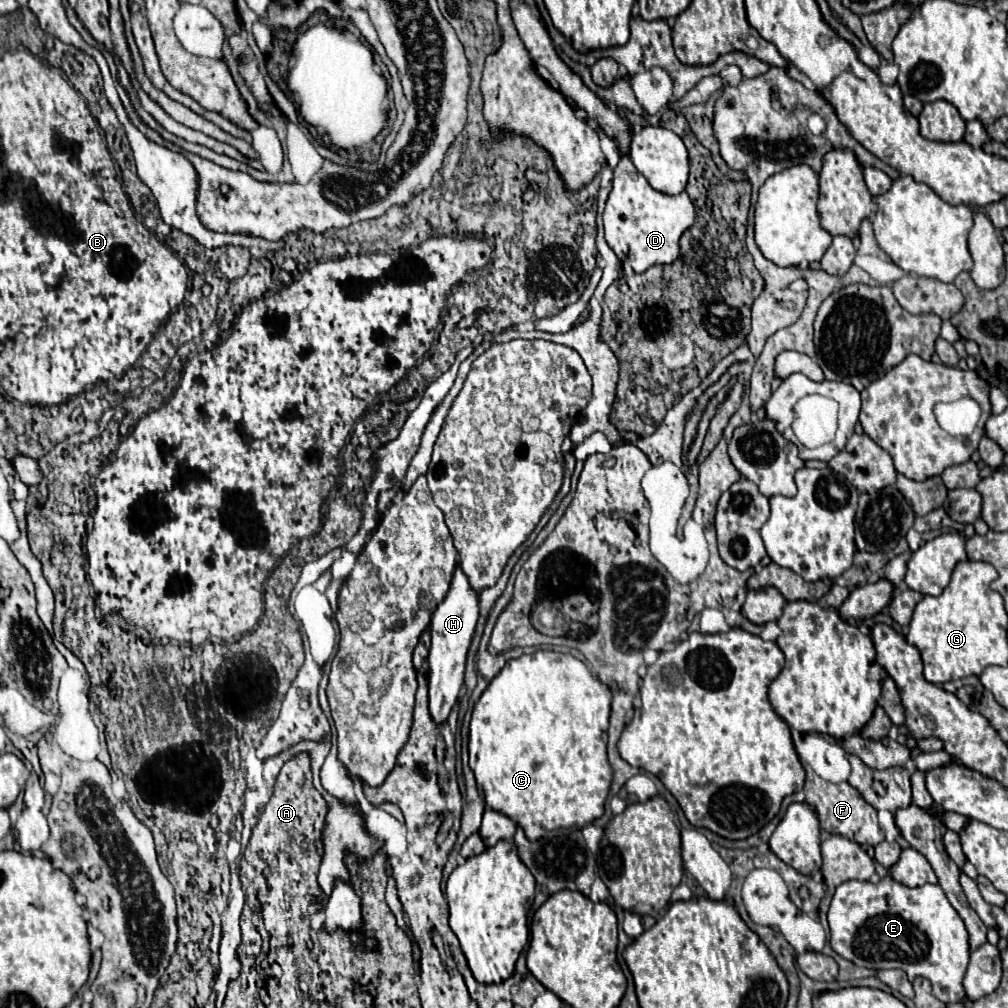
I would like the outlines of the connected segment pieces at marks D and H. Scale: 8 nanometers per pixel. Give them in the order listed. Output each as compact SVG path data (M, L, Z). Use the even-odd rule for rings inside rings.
M622 156L614 168L612 190L604 210L606 242L620 260L630 262L634 272L644 272L652 264L670 264L678 256L678 240L694 222L694 204L686 192L676 196L654 190L634 168L628 156Z
M456 568L450 592L440 604L440 608L436 608L430 622L432 646L428 654L428 700L430 700L428 710L434 724L446 724L454 704L460 698L460 690L464 684L466 654L474 636L476 620L478 620L478 594L472 592L468 578L460 572L460 568Z

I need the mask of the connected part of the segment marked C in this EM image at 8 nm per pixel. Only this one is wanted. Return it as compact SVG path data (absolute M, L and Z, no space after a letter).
M538 650L508 660L474 704L468 748L476 784L484 794L484 802L516 822L528 840L552 838L572 828L584 828L604 814L612 780L612 768L606 758L610 700L610 690L588 672L584 662L570 654Z

